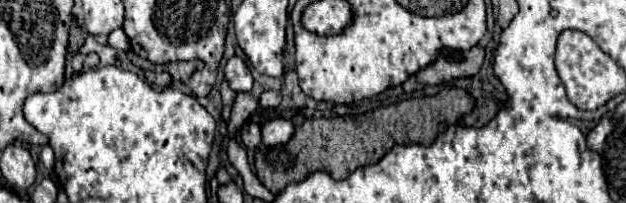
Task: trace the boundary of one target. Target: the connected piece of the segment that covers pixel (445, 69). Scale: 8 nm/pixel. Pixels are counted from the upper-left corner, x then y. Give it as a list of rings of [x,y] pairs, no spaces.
[[[475,46],[467,52],[443,50],[435,60],[435,64],[417,72],[417,80],[421,84],[441,84],[453,78],[475,76],[483,64],[483,58],[485,58],[485,50],[481,46]]]

